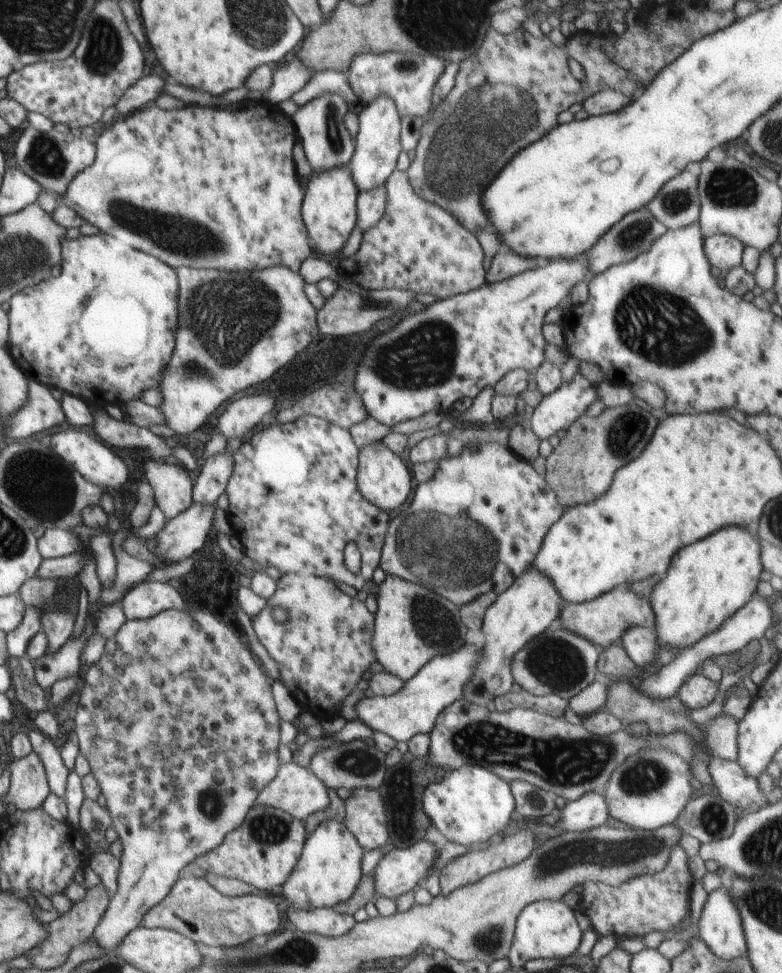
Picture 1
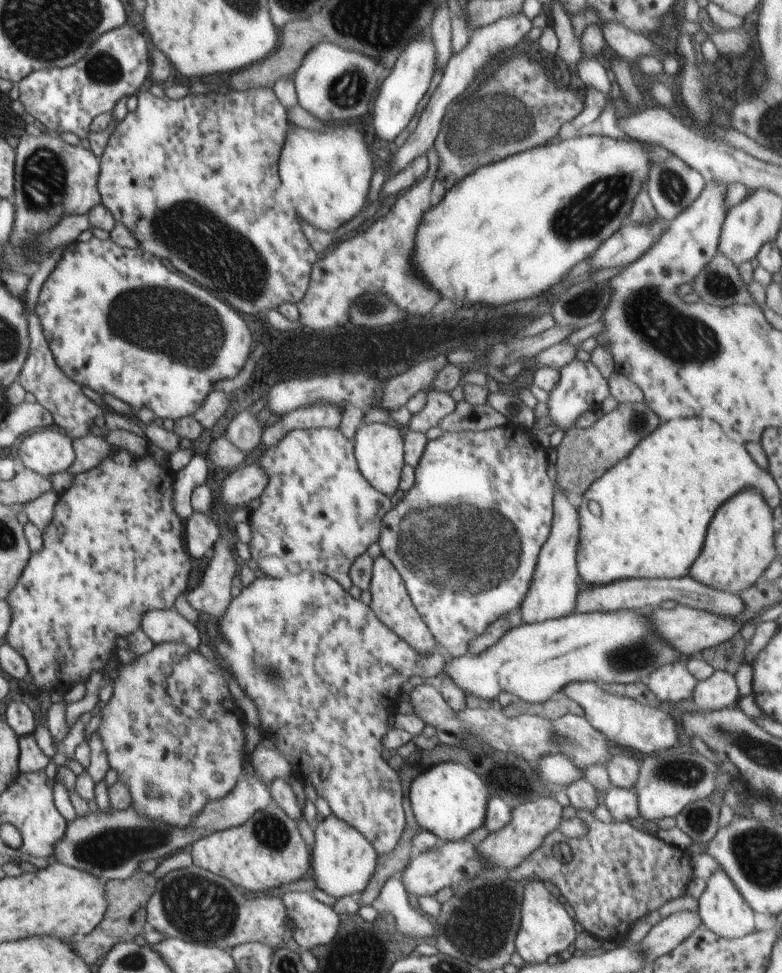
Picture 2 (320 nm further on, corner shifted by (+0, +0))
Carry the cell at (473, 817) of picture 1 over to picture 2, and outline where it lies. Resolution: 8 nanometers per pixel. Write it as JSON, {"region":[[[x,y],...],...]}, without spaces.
{"region":[[[449,761],[426,770],[412,782],[410,804],[421,829],[434,834],[440,842],[463,841],[474,830],[484,826],[489,794],[488,783],[474,769]]]}

